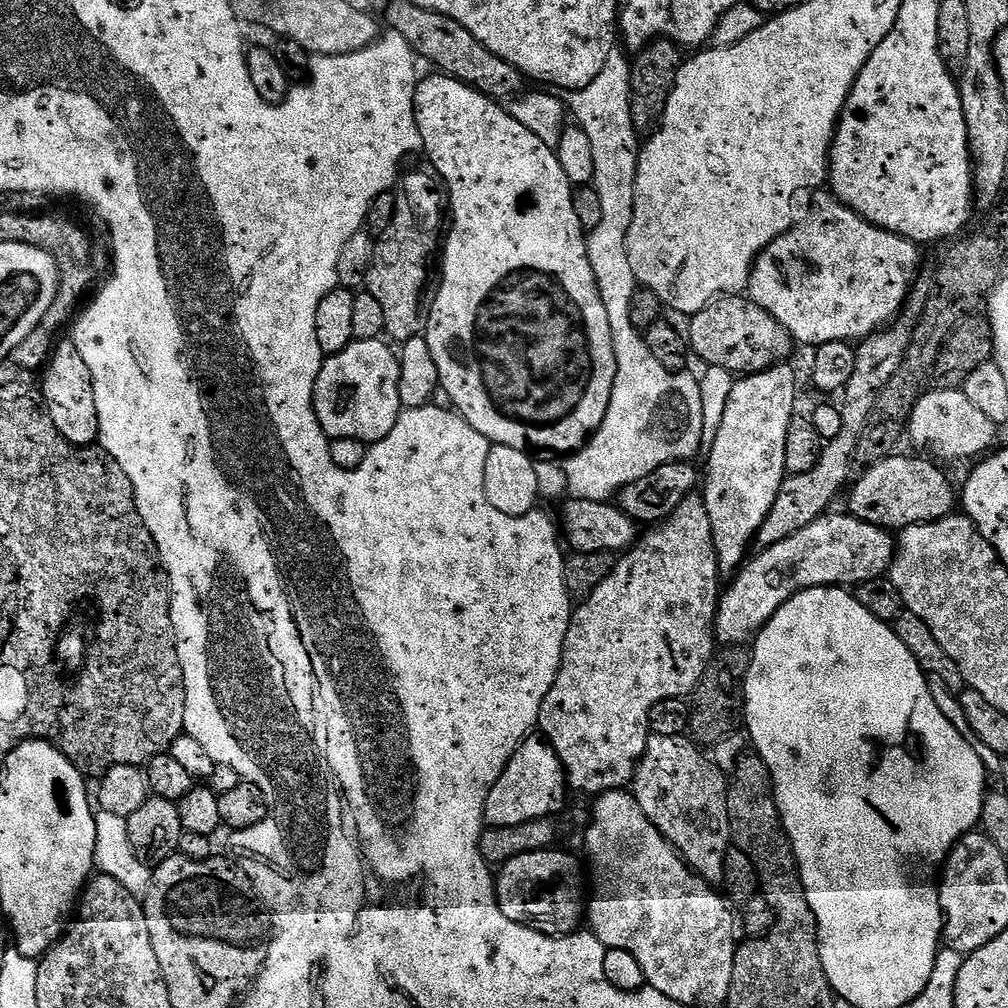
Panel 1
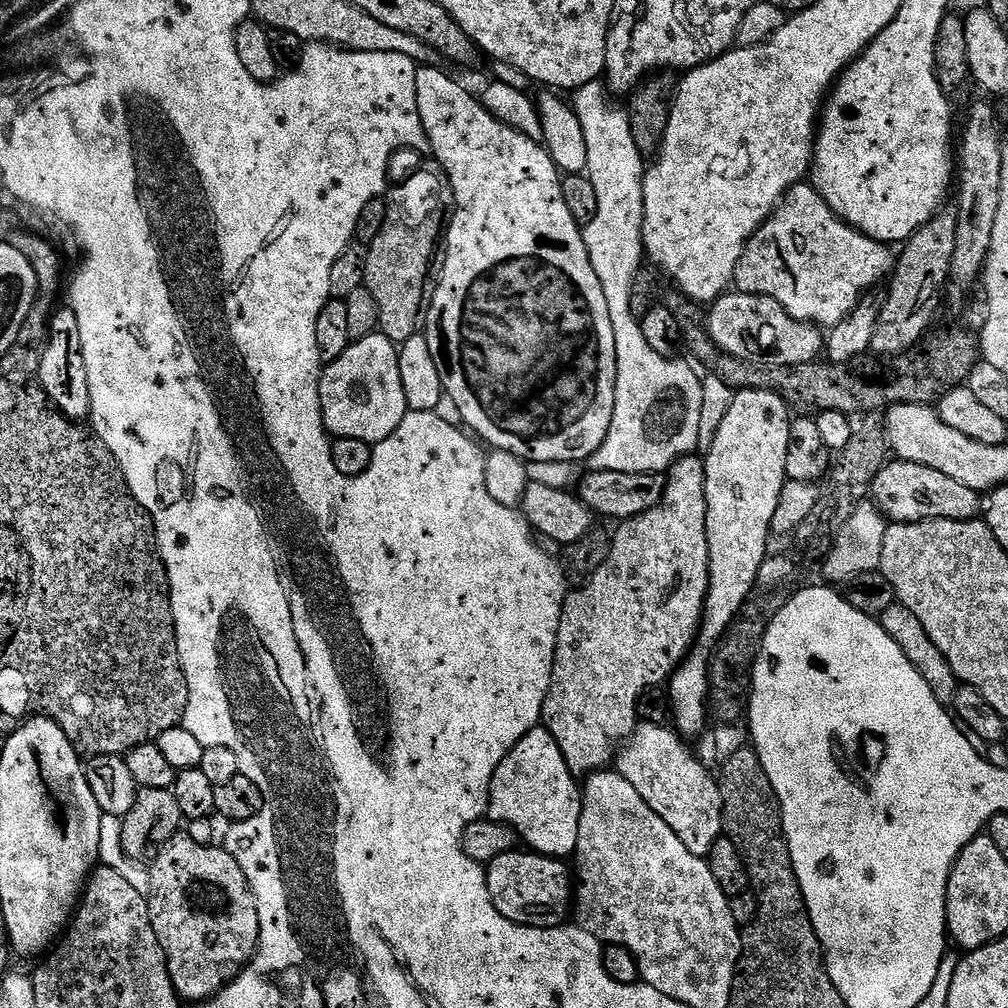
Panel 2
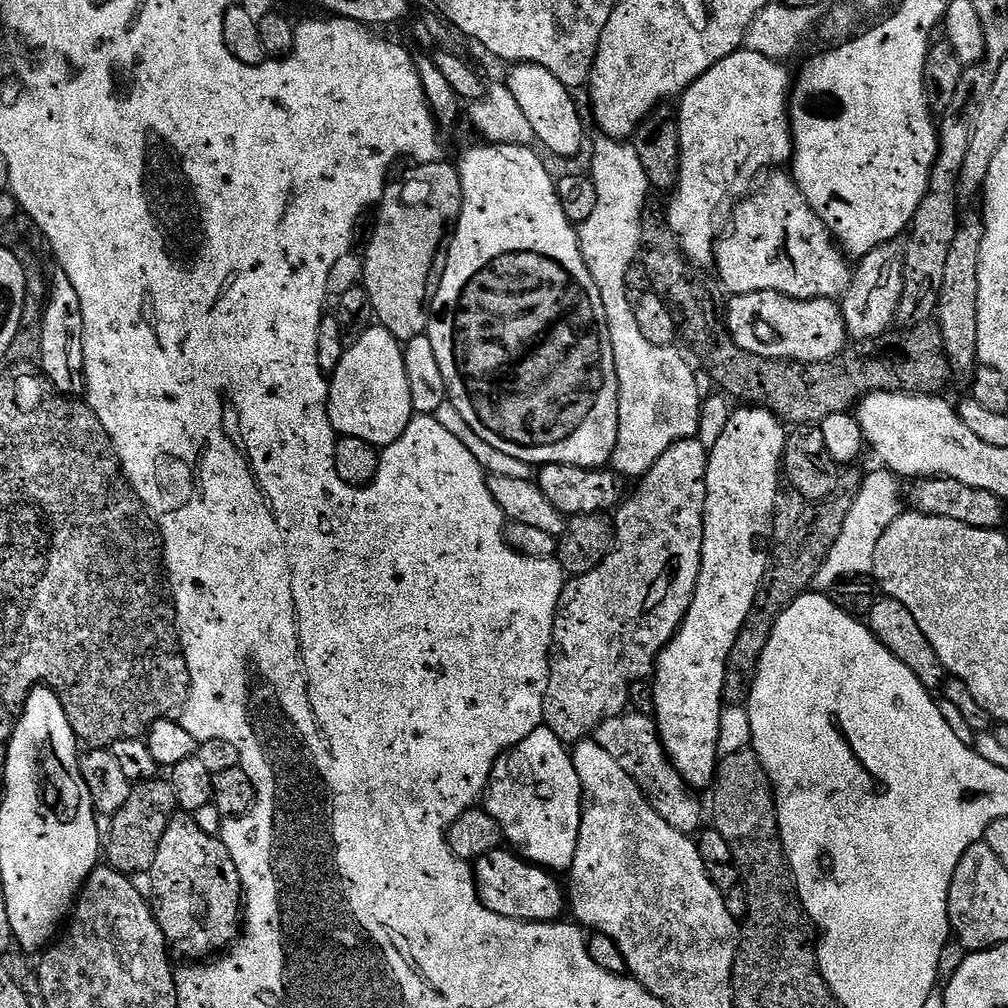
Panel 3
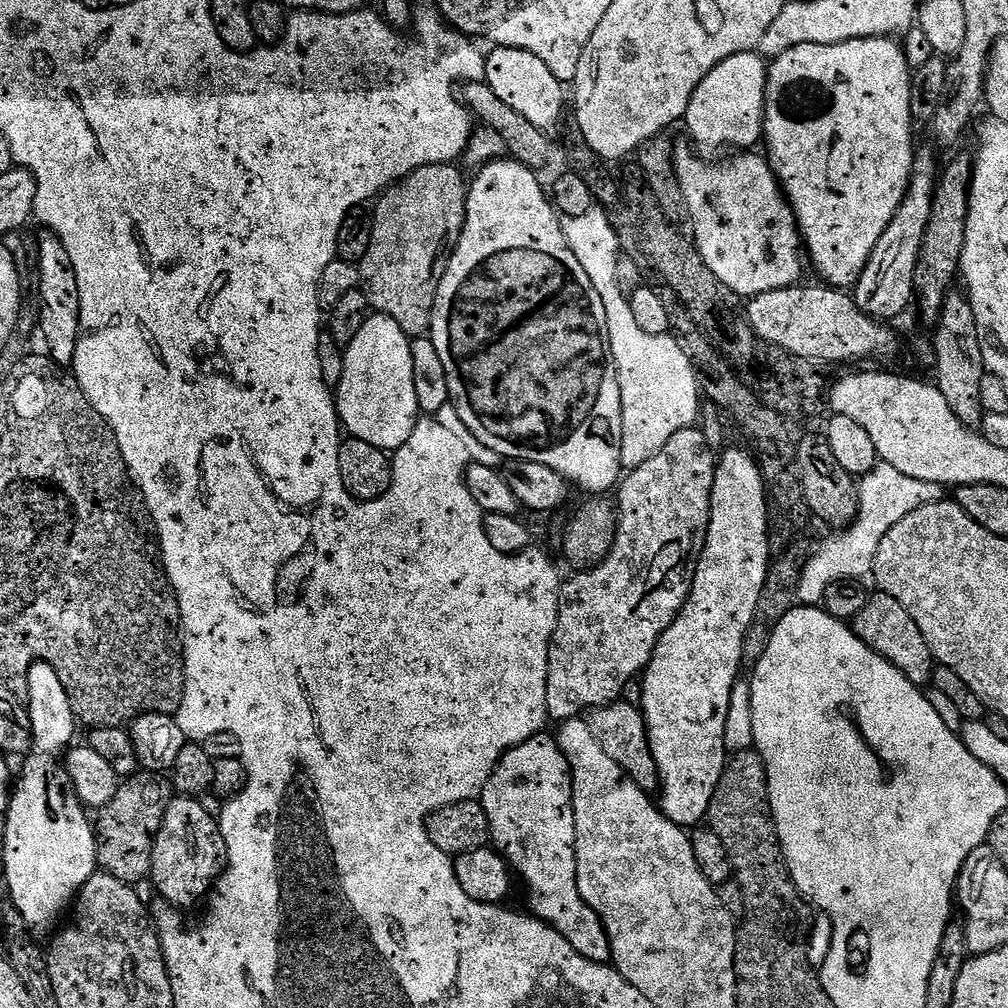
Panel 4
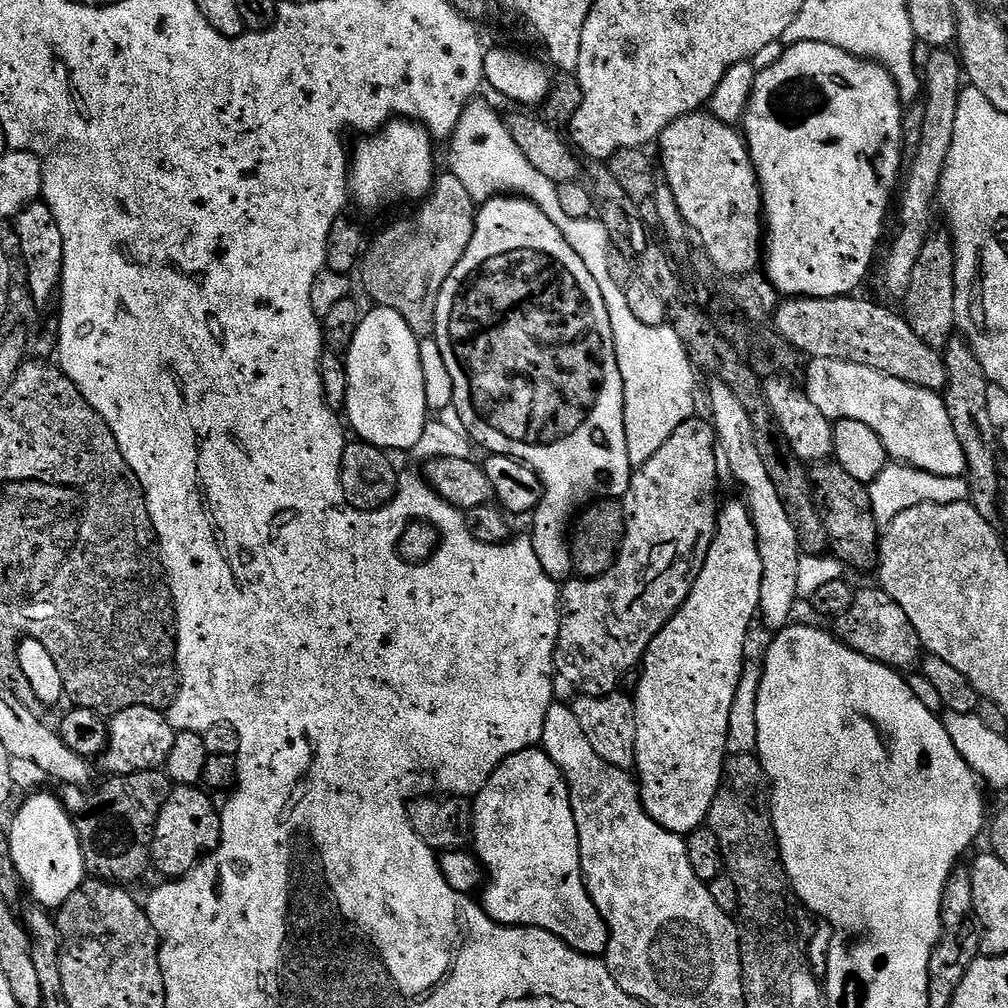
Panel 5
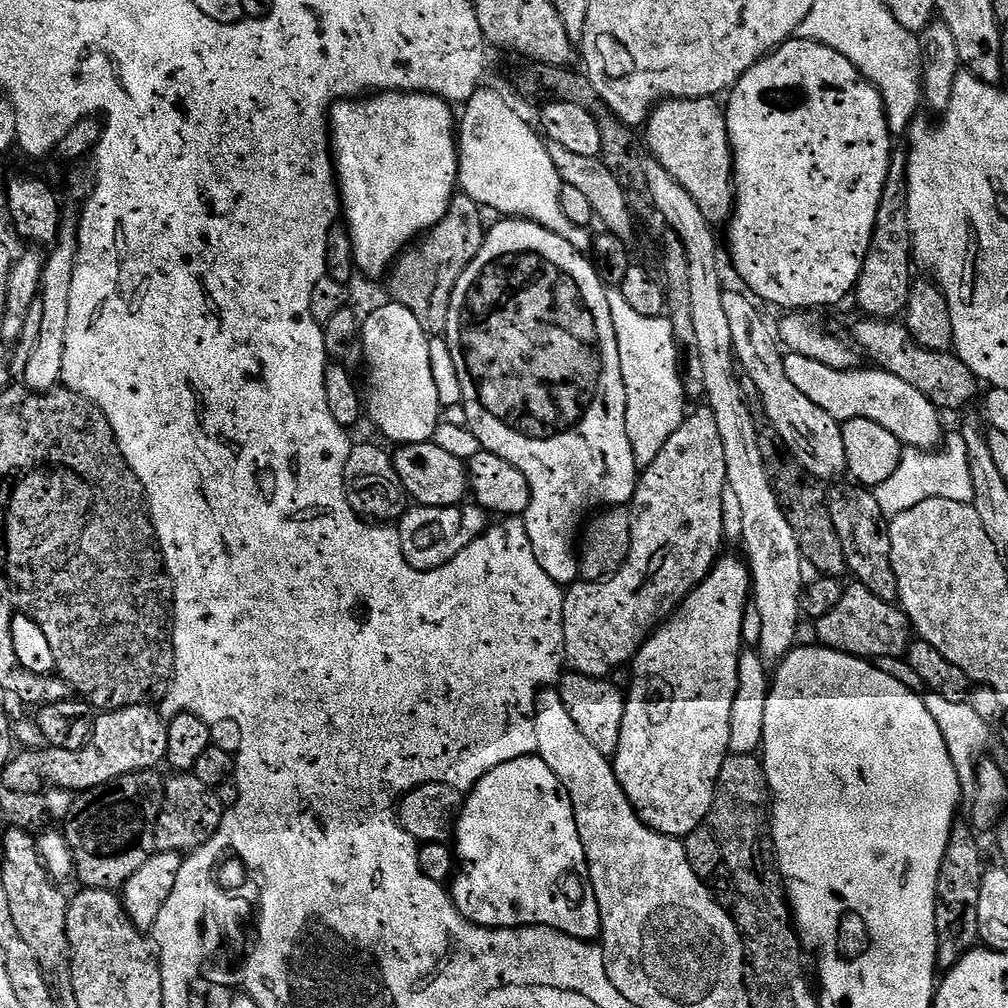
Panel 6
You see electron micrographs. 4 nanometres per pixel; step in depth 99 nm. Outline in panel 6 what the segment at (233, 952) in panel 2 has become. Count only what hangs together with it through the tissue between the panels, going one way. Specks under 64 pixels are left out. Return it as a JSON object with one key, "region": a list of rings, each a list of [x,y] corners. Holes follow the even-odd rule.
{"region":[[[191,774],[169,775],[164,781],[164,805],[156,823],[156,851],[188,854],[202,847],[220,829],[224,813],[215,788],[198,782]]]}

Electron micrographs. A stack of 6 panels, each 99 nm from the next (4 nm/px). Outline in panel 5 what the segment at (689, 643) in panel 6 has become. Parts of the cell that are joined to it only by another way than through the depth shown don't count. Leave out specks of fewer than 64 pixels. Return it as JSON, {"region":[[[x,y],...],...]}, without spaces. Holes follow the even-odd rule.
{"region":[[[743,499],[732,500],[719,509],[716,533],[706,562],[692,584],[686,602],[670,622],[666,622],[654,642],[650,642],[634,693],[638,726],[634,772],[638,777],[640,800],[649,818],[676,836],[687,837],[707,821],[710,806],[720,789],[728,756],[726,734],[730,726],[730,706],[734,706],[734,694],[742,678],[748,627],[752,624],[752,615],[755,617],[759,613],[761,594],[762,554],[758,554],[752,515]]]}

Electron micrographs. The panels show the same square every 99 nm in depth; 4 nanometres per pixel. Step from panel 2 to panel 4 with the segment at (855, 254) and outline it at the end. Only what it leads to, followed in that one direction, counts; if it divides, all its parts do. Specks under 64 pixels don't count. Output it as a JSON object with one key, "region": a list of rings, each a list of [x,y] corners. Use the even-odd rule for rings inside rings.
{"region":[[[677,143],[674,148],[674,170],[678,174],[678,186],[682,186],[682,198],[688,211],[687,223],[692,223],[691,239],[696,245],[702,262],[706,262],[706,266],[710,266],[710,274],[714,274],[714,278],[718,278],[718,282],[722,282],[722,286],[726,286],[735,296],[741,298],[751,298],[779,288],[797,287],[803,281],[800,279],[804,276],[804,264],[806,268],[806,252],[802,247],[802,237],[800,227],[796,224],[796,215],[792,213],[792,207],[788,204],[779,180],[776,179],[775,174],[772,172],[771,164],[768,163],[763,155],[755,156],[757,153],[752,150],[744,150],[739,154],[729,155],[732,157],[729,160],[722,161],[721,164],[711,164],[710,161],[703,160],[699,156],[699,154],[701,155],[699,151],[696,152],[691,152],[686,145]]]}

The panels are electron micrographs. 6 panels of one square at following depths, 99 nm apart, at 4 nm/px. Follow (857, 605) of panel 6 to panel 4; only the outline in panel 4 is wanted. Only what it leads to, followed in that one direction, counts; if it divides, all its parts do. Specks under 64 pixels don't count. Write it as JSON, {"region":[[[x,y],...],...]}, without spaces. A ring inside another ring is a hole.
{"region":[[[883,594],[869,595],[866,606],[862,606],[862,614],[854,621],[856,637],[870,650],[874,650],[883,660],[888,660],[897,670],[917,686],[928,686],[933,683],[934,661],[930,646],[926,646],[926,638],[922,638],[922,630],[910,618],[906,606],[902,602],[894,602],[894,598]]]}

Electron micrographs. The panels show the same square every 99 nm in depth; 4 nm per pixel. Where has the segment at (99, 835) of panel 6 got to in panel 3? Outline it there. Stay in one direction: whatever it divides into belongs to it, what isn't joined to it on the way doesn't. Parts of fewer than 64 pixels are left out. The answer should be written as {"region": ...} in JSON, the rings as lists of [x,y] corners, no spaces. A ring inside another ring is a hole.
{"region":[[[167,779],[139,781],[130,798],[126,798],[126,806],[112,817],[112,825],[106,834],[107,863],[129,878],[136,878],[139,872],[151,873],[158,842],[162,842],[162,834],[166,834],[166,826],[177,812],[174,790]]]}

